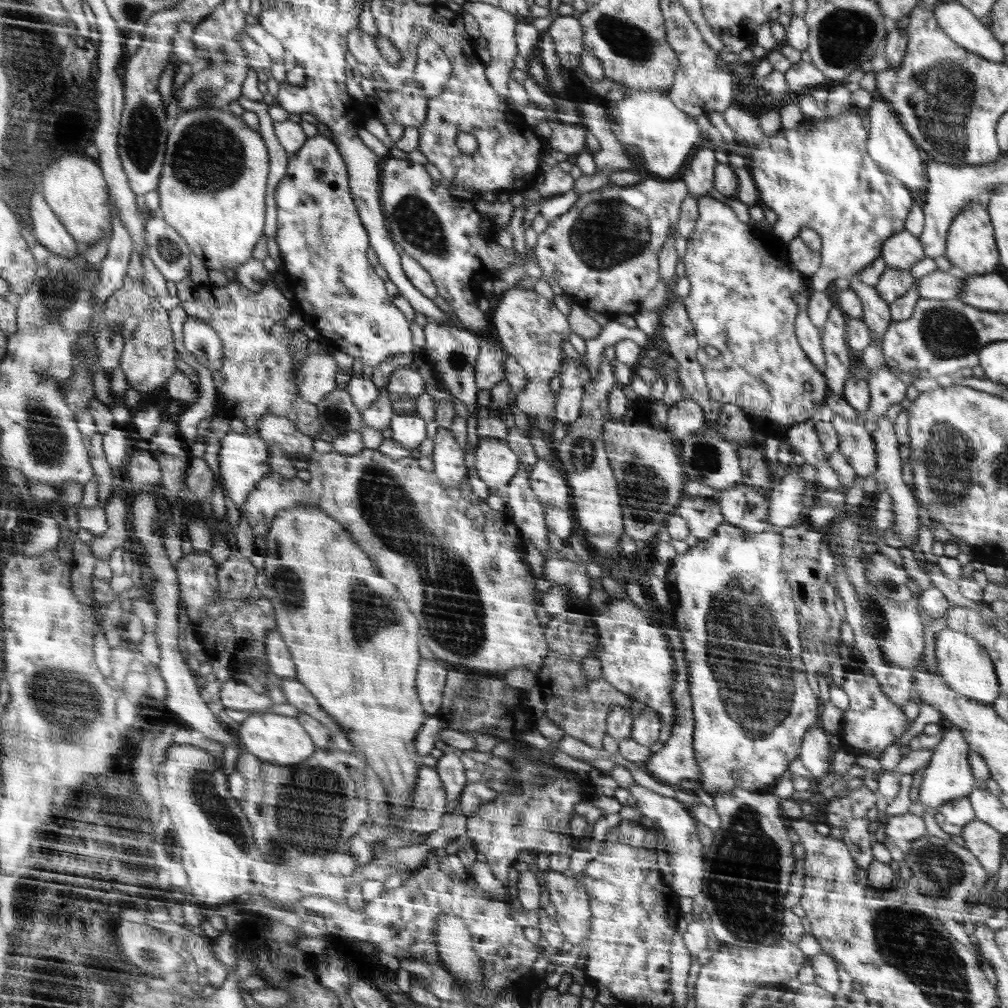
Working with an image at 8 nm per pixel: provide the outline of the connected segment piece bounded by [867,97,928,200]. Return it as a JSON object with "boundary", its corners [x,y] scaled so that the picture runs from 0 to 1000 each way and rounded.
{"boundary":[[[868,96],[861,111],[863,118],[863,139],[860,141],[860,150],[865,159],[867,159],[873,168],[879,172],[883,172],[887,177],[897,182],[901,186],[904,192],[912,198],[915,196],[915,190],[919,187],[920,173],[917,173],[917,163],[913,157],[913,151],[905,141],[904,135],[897,129],[895,119],[891,119],[891,113],[880,99]]]}

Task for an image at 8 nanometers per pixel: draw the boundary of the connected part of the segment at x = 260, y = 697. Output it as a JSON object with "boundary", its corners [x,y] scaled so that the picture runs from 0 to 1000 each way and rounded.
{"boundary":[[[233,671],[220,680],[219,693],[223,701],[237,705],[258,706],[271,699],[264,687],[256,688]]]}

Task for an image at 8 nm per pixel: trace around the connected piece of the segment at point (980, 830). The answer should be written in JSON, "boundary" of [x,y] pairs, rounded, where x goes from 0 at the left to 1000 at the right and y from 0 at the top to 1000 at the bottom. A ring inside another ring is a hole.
{"boundary":[[[970,813],[959,815],[951,828],[958,836],[957,840],[968,848],[972,857],[979,863],[981,876],[986,877],[997,842],[996,828]]]}

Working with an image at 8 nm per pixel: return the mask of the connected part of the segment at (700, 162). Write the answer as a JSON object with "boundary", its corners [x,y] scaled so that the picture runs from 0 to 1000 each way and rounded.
{"boundary":[[[700,140],[688,155],[687,161],[678,173],[678,179],[685,188],[685,193],[690,197],[702,193],[707,187],[709,167],[712,163],[708,152],[708,145]]]}

